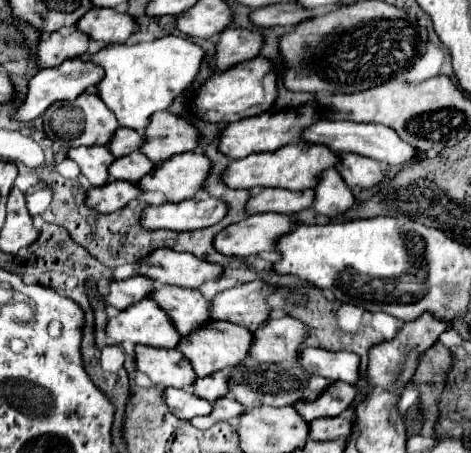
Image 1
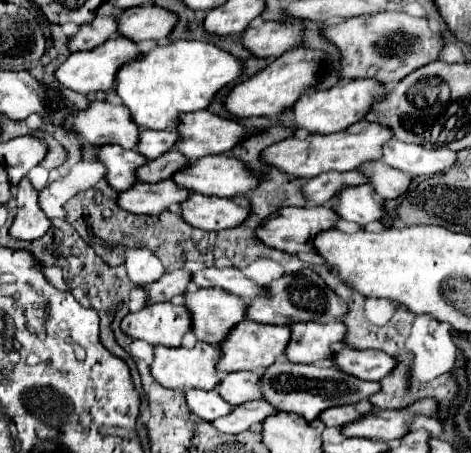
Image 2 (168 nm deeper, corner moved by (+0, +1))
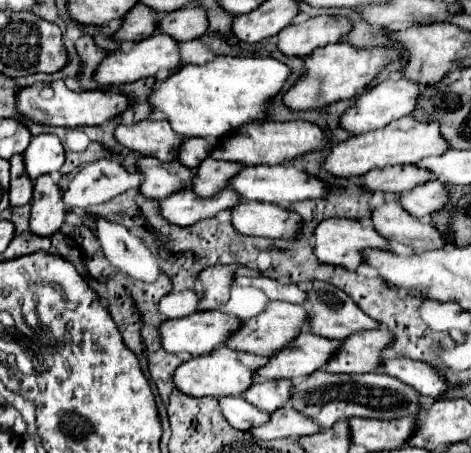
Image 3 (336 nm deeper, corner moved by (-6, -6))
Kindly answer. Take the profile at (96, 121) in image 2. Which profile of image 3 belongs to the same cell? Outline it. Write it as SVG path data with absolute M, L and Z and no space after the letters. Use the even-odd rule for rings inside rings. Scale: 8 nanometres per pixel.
M142 120L132 126L118 124L114 138L128 150L134 150L142 156L152 156L164 162L174 160L170 148L180 144L184 136L176 136L166 120Z

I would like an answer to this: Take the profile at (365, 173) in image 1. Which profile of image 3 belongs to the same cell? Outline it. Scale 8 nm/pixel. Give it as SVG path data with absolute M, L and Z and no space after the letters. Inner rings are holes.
M428 180L422 182L418 186L414 186L412 190L400 194L398 202L418 220L426 220L432 212L440 210L446 206L448 202L448 192L444 188L442 182L438 180Z

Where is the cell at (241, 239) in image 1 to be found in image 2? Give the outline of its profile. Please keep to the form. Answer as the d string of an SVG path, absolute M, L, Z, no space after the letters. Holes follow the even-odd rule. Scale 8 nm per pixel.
M306 205L306 207L284 207L278 213L270 215L262 227L258 227L258 237L262 243L266 243L268 247L276 247L280 251L286 253L316 253L316 249L312 247L314 237L318 235L318 231L328 231L332 227L336 227L336 223L340 221L340 217L328 209L328 207L316 207L316 205Z

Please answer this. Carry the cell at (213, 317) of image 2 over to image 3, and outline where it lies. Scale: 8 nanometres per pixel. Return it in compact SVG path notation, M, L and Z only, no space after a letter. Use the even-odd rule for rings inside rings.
M268 302L264 312L260 312L258 316L240 320L240 328L236 332L232 332L230 338L226 338L224 346L228 346L230 350L248 352L248 354L256 354L256 356L272 356L274 352L284 348L284 344L288 344L292 338L296 338L302 332L302 328L306 324L306 316L308 316L308 312L302 306L286 304L286 302Z

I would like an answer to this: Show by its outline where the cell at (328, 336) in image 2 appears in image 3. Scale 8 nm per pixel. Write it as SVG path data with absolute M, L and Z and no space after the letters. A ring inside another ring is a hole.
M384 328L354 332L344 338L340 348L332 352L330 360L322 366L326 372L372 372L380 364L380 352L392 342L392 334Z

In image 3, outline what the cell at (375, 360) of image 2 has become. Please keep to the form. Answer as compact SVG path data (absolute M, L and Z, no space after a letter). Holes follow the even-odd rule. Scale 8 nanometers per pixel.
M410 358L384 360L384 362L380 362L376 372L398 378L400 382L412 386L422 396L436 398L440 392L446 390L446 380L432 366L428 366L424 362L410 360Z

